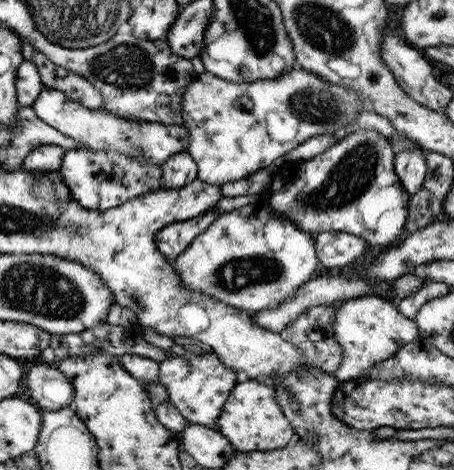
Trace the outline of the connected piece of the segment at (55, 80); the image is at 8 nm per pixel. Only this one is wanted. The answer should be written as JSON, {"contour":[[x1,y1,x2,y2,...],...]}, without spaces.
{"contour":[[21,41,20,51,23,60,32,62,37,69,44,88,59,90,71,101,88,109,102,106,100,92,81,75,70,73,65,67,53,64,43,53,33,48,27,41]]}

